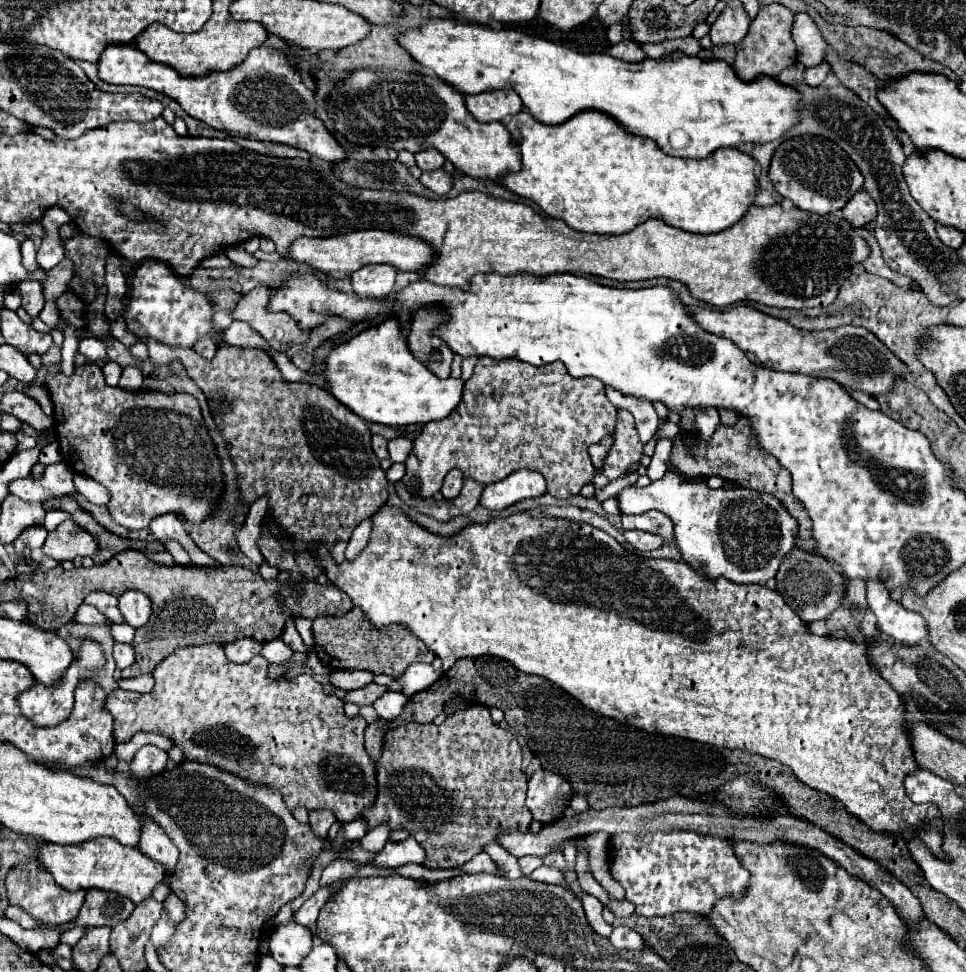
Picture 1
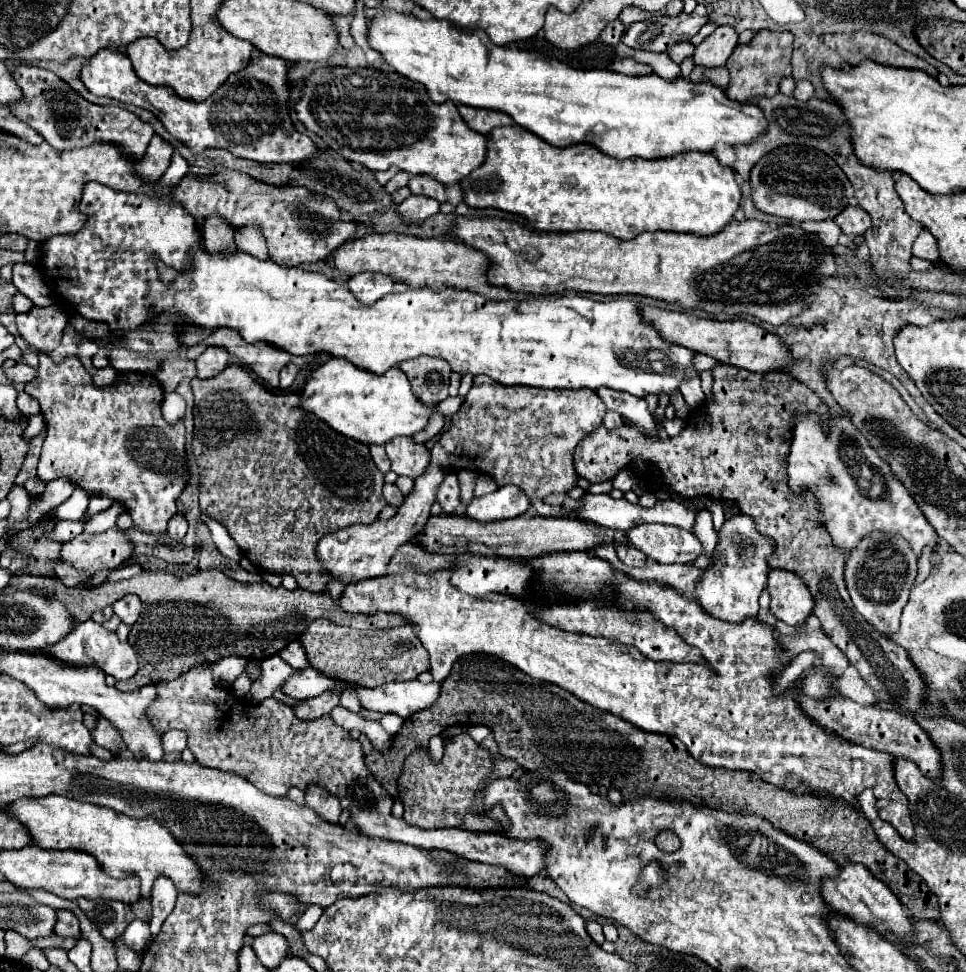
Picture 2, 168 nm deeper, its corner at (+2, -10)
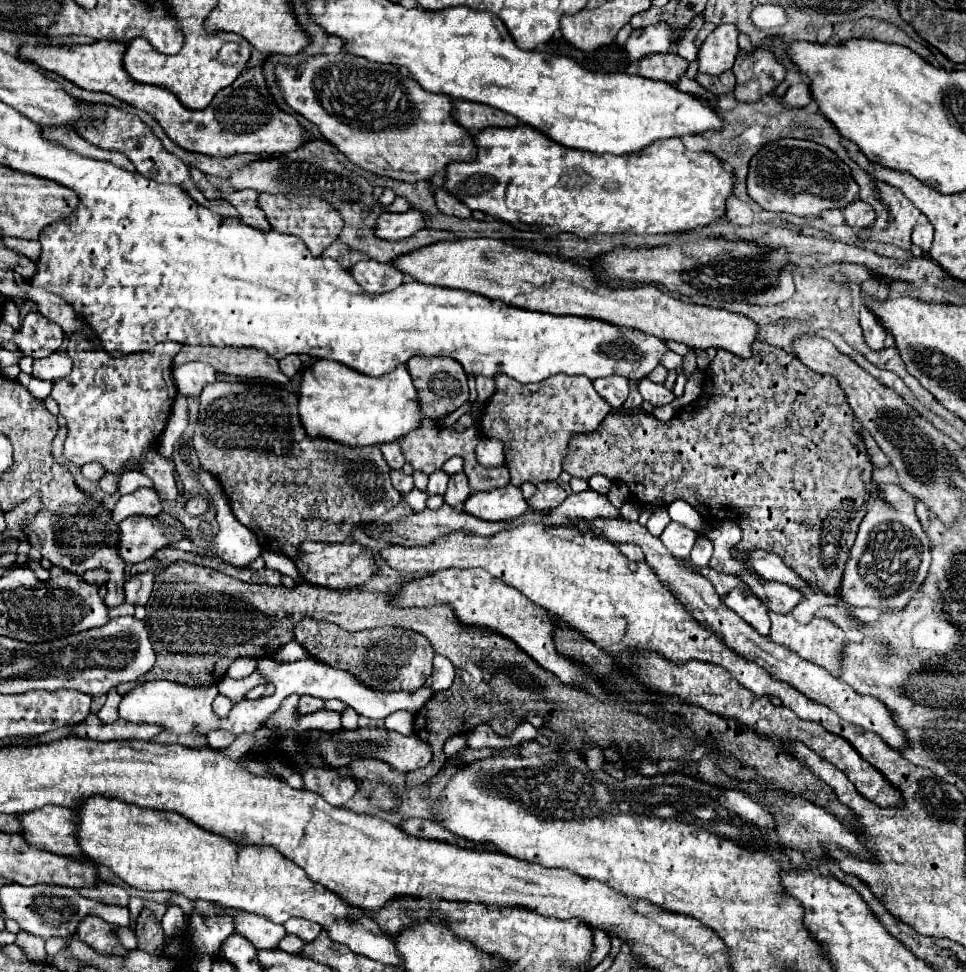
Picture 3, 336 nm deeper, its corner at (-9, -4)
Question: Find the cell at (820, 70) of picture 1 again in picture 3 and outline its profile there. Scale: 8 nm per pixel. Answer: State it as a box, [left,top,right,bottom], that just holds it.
[781,82,811,108]

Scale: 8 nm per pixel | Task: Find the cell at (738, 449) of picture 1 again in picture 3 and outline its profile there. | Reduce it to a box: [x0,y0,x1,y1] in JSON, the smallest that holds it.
[563,340,871,594]

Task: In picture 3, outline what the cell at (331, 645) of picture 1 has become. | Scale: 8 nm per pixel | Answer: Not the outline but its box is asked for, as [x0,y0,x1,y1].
[293,618,433,692]

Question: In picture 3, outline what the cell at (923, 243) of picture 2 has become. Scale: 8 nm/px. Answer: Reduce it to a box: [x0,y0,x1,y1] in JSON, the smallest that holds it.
[911,222,935,254]

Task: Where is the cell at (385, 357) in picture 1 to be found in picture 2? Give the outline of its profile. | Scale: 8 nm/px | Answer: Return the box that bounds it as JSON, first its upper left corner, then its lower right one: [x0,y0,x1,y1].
[302,358,464,444]

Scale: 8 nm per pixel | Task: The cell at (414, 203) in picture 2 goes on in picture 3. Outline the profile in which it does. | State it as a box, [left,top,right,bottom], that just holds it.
[373,212,423,240]

